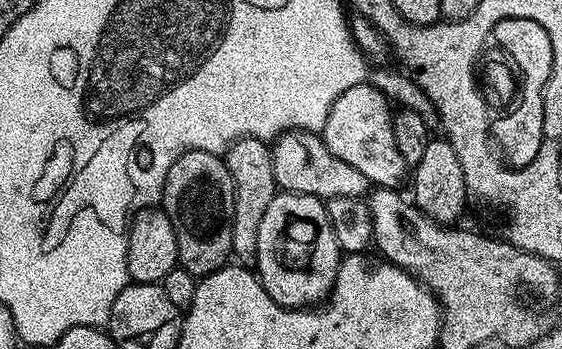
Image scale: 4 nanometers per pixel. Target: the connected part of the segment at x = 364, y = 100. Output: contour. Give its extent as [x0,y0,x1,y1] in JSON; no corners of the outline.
[321,82,409,185]

